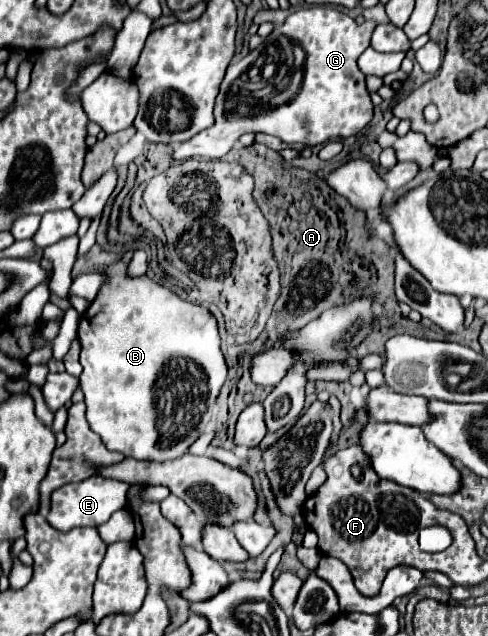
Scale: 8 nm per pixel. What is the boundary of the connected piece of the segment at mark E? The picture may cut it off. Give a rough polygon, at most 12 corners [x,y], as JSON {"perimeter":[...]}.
{"perimeter":[[91,476],[53,490],[59,532],[101,526],[127,506],[129,484]]}

